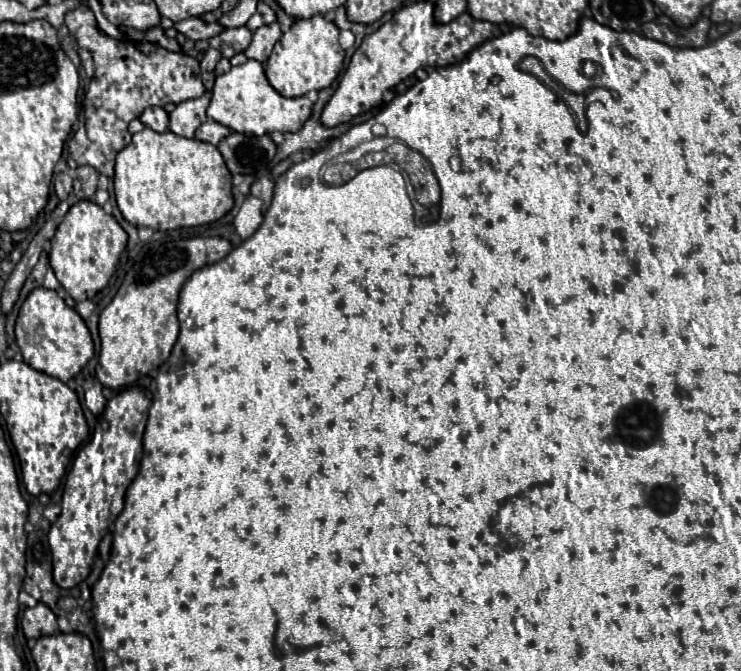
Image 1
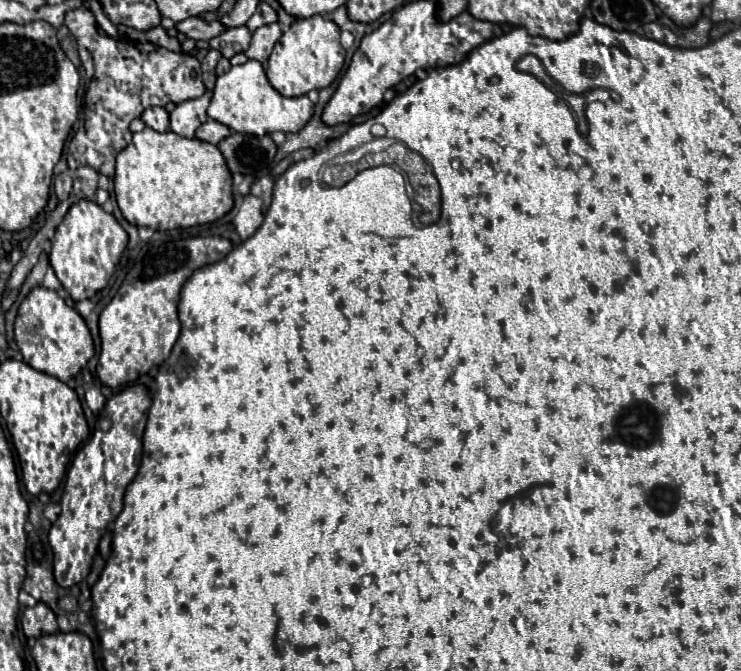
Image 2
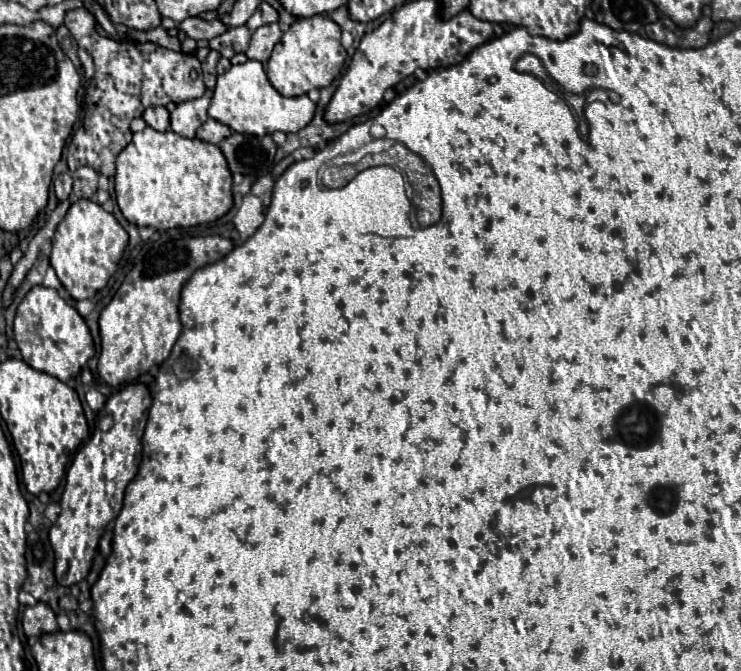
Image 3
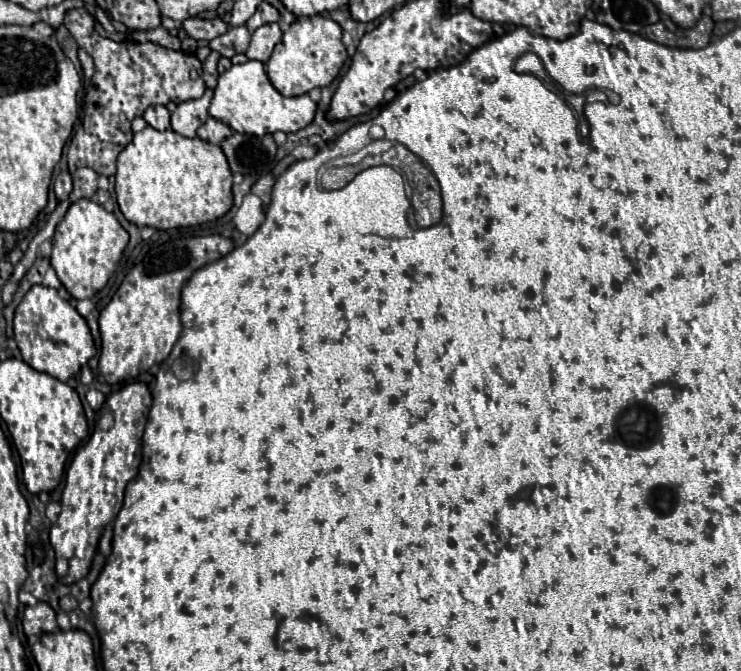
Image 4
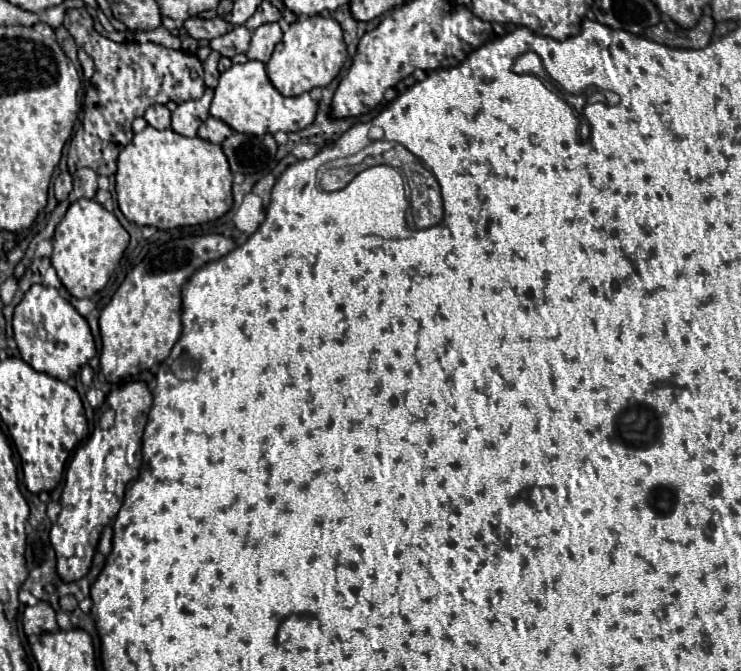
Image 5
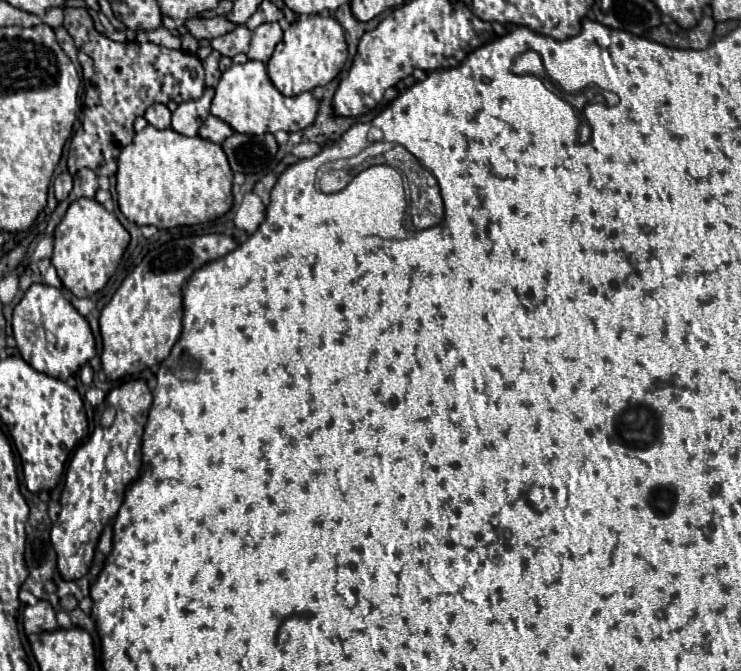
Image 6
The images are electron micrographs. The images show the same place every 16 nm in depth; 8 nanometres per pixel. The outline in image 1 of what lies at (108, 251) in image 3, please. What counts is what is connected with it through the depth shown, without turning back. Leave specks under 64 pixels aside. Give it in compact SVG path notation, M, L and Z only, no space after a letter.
M80 200L68 210L64 220L56 228L50 250L50 266L54 268L56 278L72 296L72 300L82 302L94 298L96 292L100 292L108 284L110 276L116 272L116 264L126 248L126 242L128 234L112 214L106 214L92 200Z

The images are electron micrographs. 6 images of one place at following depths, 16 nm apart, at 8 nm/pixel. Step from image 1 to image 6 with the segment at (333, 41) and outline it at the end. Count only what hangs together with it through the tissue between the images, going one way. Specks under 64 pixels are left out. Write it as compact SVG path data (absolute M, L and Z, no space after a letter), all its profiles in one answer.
M320 14L300 16L284 32L282 42L276 46L270 62L266 64L272 84L284 96L296 96L316 86L324 86L338 76L348 58L348 48L344 40L344 28L336 18L324 18Z

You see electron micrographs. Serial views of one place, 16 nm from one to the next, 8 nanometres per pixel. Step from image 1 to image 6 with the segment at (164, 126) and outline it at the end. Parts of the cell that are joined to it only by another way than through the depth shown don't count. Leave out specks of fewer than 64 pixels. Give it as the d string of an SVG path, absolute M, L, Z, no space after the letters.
M154 104L148 108L148 112L144 114L144 118L148 120L148 124L156 126L158 130L170 128L170 110L166 104Z

